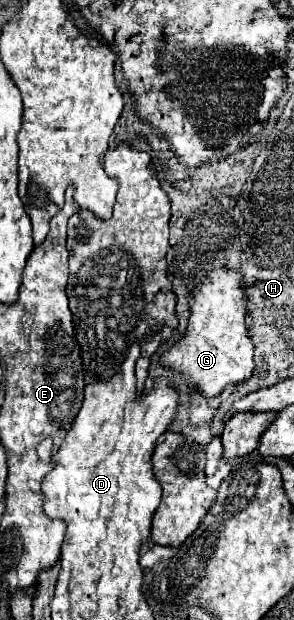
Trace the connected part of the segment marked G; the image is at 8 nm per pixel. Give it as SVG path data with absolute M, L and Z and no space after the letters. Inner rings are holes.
M214 267L194 289L186 333L166 353L160 363L190 377L194 387L214 397L230 383L248 379L254 371L254 343L248 335L248 309L242 289L242 275L228 267Z

